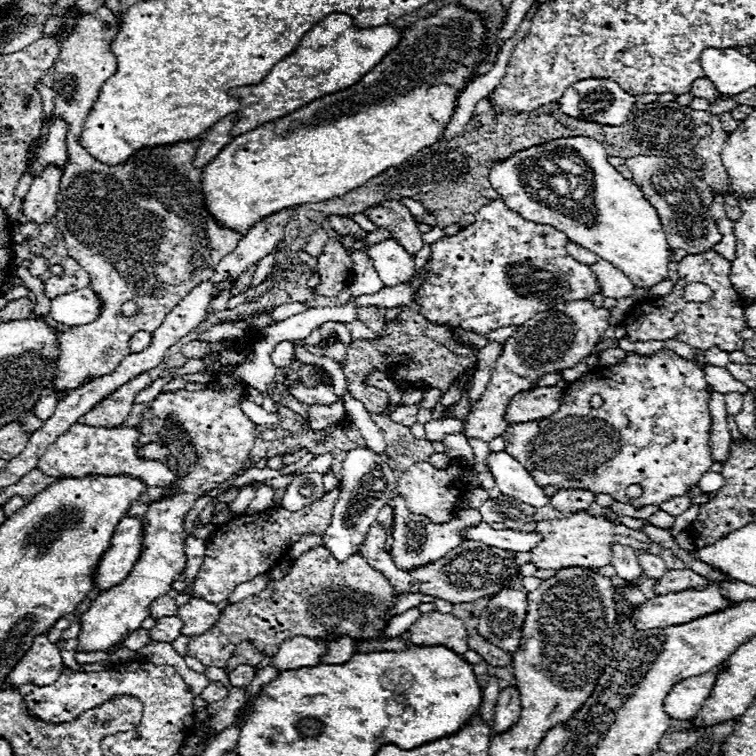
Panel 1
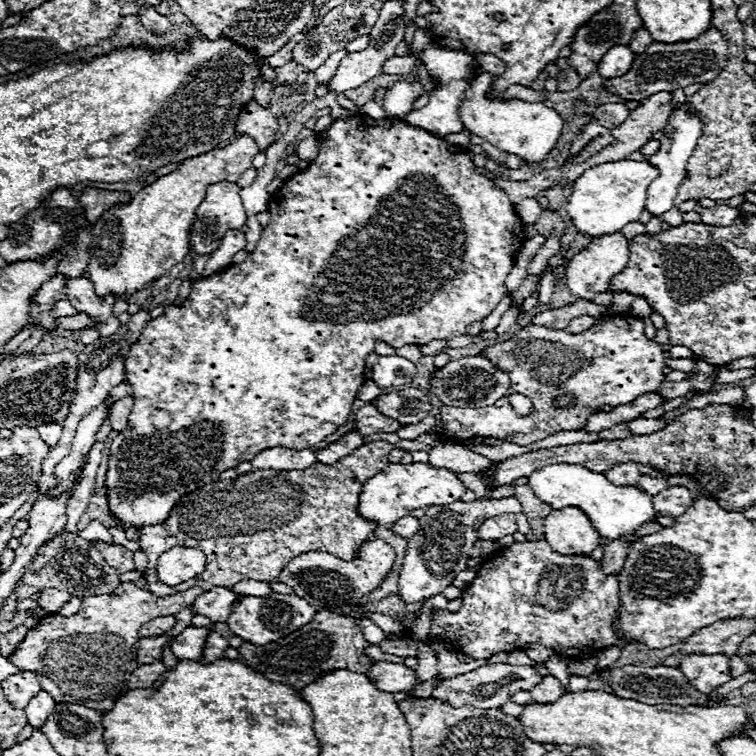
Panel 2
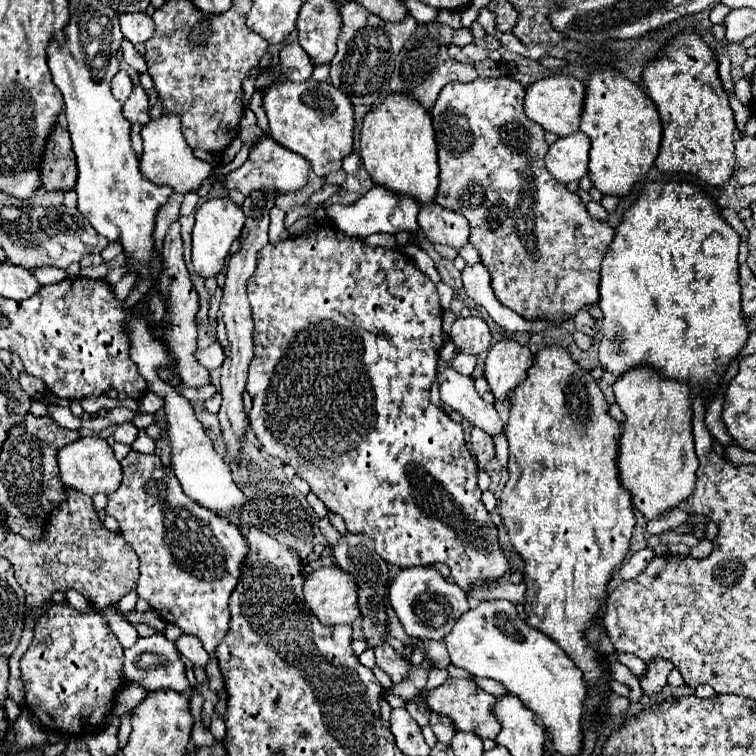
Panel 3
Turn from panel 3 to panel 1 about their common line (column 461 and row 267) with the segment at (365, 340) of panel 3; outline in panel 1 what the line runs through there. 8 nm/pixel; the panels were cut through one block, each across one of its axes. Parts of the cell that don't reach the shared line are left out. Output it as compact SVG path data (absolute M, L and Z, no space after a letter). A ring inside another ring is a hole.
M500 196L482 206L480 212L476 212L474 216L474 224L462 228L454 236L444 236L442 240L432 244L432 256L424 268L426 274L422 286L416 290L414 296L426 320L486 336L496 328L522 326L526 320L556 306L558 302L564 304L572 300L586 300L590 298L590 294L600 292L596 286L596 276L590 272L590 268L576 262L566 252L564 246L568 238L564 232L546 224L524 220L518 212L510 210Z

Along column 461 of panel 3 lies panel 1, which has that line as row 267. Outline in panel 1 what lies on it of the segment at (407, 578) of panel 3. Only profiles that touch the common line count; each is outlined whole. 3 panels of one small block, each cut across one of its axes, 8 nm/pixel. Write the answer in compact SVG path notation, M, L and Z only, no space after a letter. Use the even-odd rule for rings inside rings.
M598 260L596 264L590 266L594 276L598 276L598 288L602 288L602 296L606 298L626 298L634 294L634 284L630 278L614 268L608 260Z

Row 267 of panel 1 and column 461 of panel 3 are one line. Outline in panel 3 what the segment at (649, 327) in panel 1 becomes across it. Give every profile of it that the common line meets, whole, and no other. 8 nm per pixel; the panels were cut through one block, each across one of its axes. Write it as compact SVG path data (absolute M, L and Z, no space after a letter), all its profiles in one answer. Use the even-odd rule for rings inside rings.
M448 678L442 686L428 692L428 706L430 706L432 712L448 716L454 722L456 730L472 732L472 734L476 734L480 738L492 738L492 740L500 732L500 724L496 722L496 718L490 712L490 708L494 706L494 696L484 692L482 688L478 688L472 680Z

